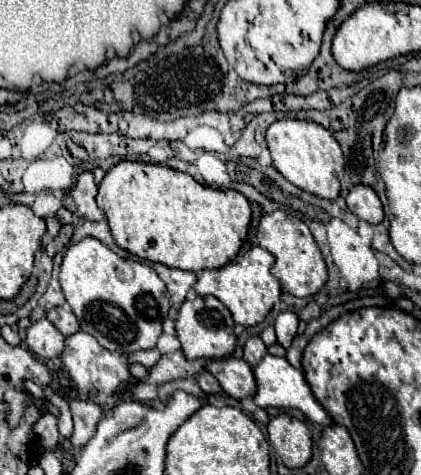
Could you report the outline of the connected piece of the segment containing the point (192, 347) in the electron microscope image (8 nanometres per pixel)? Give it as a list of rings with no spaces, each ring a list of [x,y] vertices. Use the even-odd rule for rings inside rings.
[[[197,297],[193,301],[185,301],[179,309],[179,317],[175,321],[177,337],[183,345],[183,353],[187,359],[221,359],[235,351],[235,323],[229,309],[213,297]]]

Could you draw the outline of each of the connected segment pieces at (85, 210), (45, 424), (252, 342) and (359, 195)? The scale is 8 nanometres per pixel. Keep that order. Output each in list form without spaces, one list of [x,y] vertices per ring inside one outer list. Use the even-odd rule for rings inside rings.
[[[83,171],[77,175],[77,183],[63,195],[63,207],[69,209],[73,215],[89,219],[89,221],[101,221],[105,213],[95,203],[97,185],[93,181],[93,173]]]
[[[37,403],[41,407],[41,419],[35,423],[35,433],[41,437],[41,443],[45,449],[55,449],[57,441],[59,441],[59,431],[57,431],[57,417],[51,417],[47,413],[47,409]]]
[[[251,337],[251,339],[247,339],[247,343],[245,343],[245,347],[243,347],[243,359],[245,359],[251,367],[255,367],[265,355],[267,355],[267,347],[265,347],[265,343],[261,341],[261,337]]]
[[[357,185],[347,195],[347,207],[367,223],[381,223],[383,221],[383,205],[377,193],[367,185]]]

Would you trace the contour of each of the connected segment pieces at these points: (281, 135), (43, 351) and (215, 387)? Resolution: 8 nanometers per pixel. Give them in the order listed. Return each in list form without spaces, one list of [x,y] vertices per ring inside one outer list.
[[[285,117],[269,125],[267,145],[273,157],[273,165],[289,183],[293,183],[303,191],[319,195],[323,199],[333,201],[339,197],[339,191],[341,191],[339,177],[345,171],[345,159],[337,139],[327,129],[323,129],[313,121]]]
[[[43,317],[41,321],[35,321],[27,329],[25,343],[35,355],[39,355],[43,359],[59,357],[65,349],[65,337],[61,335],[61,331],[47,317]]]
[[[201,371],[201,373],[197,375],[197,385],[199,385],[201,391],[205,391],[207,395],[221,391],[221,385],[217,383],[217,379],[215,379],[211,373],[207,373],[207,371]]]

